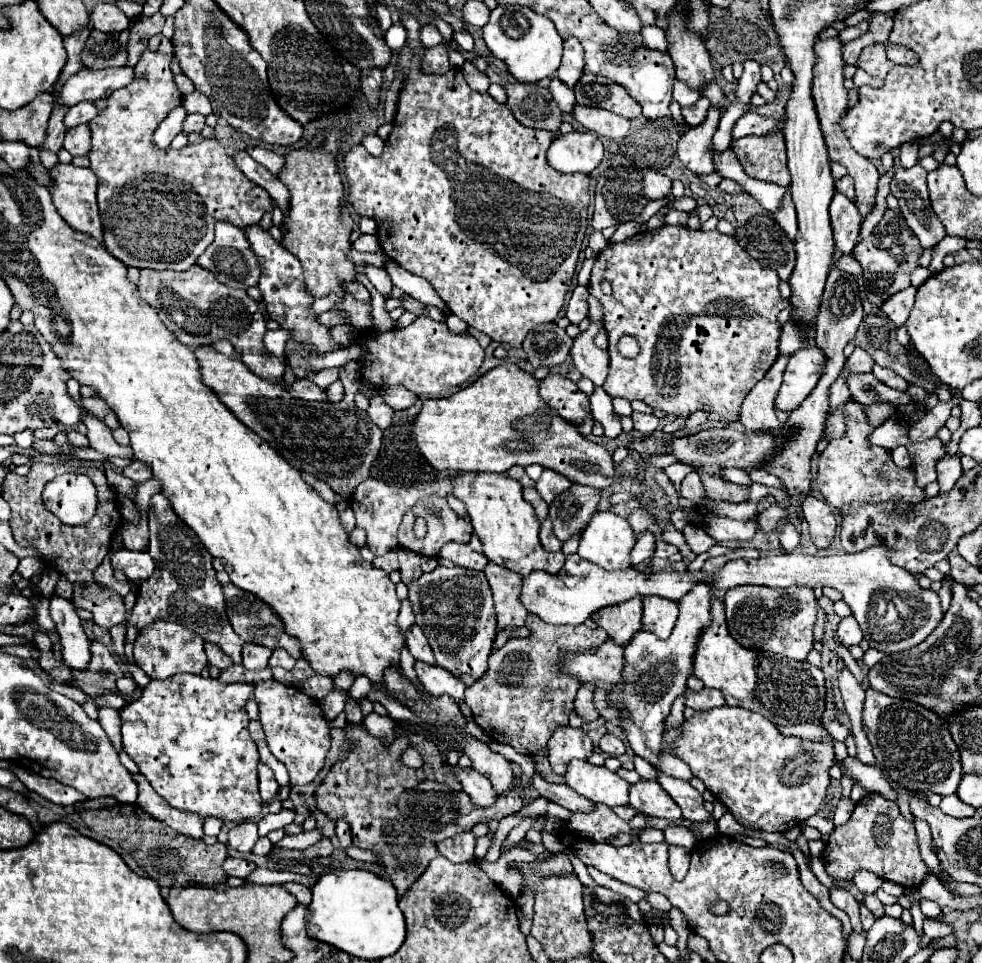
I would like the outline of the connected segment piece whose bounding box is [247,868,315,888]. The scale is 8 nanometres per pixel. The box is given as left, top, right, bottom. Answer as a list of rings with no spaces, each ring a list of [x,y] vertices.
[[[257,868],[247,882],[251,884],[285,884],[285,882],[301,882],[305,886],[313,886],[315,878],[313,876],[303,876],[303,874],[295,874],[295,872],[287,872],[287,870],[269,870],[269,868]]]

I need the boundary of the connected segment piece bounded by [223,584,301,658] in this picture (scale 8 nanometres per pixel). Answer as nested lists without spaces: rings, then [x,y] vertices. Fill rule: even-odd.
[[[225,584],[223,586],[223,594],[225,594],[225,608],[227,608],[227,616],[229,616],[229,622],[233,626],[233,630],[245,640],[245,642],[251,642],[251,644],[261,644],[261,646],[267,646],[271,650],[275,650],[277,646],[287,650],[289,656],[293,658],[301,658],[301,644],[297,644],[297,640],[293,640],[283,624],[281,624],[281,618],[269,608],[269,604],[265,604],[263,600],[257,600],[257,596],[253,596],[251,592],[245,592],[241,588],[237,588],[235,584]]]

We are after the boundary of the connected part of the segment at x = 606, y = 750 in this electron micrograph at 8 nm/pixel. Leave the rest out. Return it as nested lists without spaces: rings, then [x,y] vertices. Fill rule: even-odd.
[[[605,734],[601,736],[599,740],[599,750],[605,754],[605,756],[621,756],[625,752],[625,744],[621,738],[613,736],[613,734]]]

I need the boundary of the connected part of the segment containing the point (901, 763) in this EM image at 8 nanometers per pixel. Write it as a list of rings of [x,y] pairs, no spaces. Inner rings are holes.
[[[867,688],[863,706],[863,728],[873,746],[877,766],[899,786],[923,794],[955,794],[961,780],[959,750],[943,720],[915,702],[891,698]],[[893,772],[893,774],[891,774]]]

